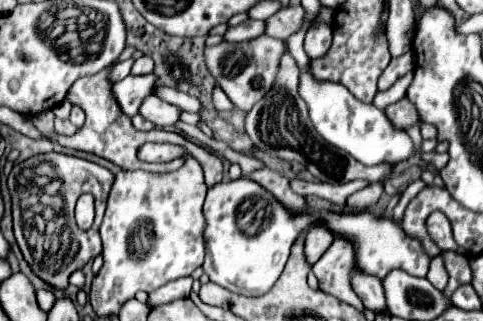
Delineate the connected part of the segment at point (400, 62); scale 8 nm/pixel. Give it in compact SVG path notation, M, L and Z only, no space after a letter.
M410 50L398 58L392 58L387 68L383 70L381 78L379 78L379 84L377 84L377 86L379 86L379 92L383 92L383 90L387 90L389 86L393 86L393 84L395 84L407 70L411 70L411 68L415 68L415 55L413 50Z

